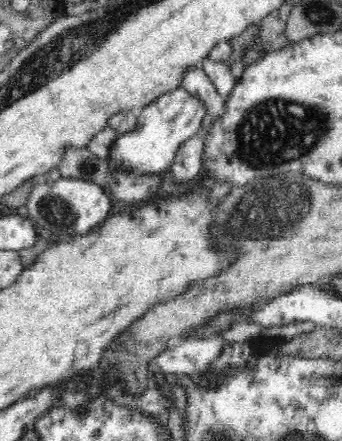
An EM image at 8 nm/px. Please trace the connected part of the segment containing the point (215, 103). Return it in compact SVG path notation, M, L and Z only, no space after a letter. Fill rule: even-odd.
M202 67L188 68L188 72L182 76L181 88L184 88L205 106L205 114L209 115L211 119L220 120L228 114L226 99L218 92Z

